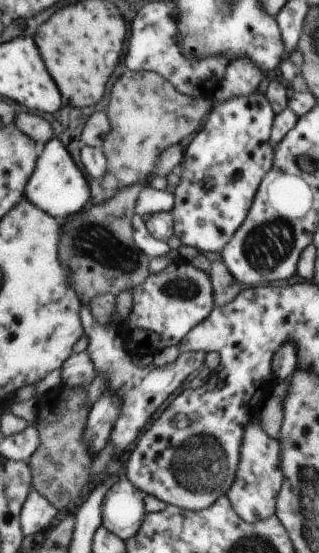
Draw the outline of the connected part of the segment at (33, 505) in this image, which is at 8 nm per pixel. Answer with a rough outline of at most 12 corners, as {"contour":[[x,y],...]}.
{"contour":[[33,488],[22,510],[26,536],[50,530],[58,509]]}

